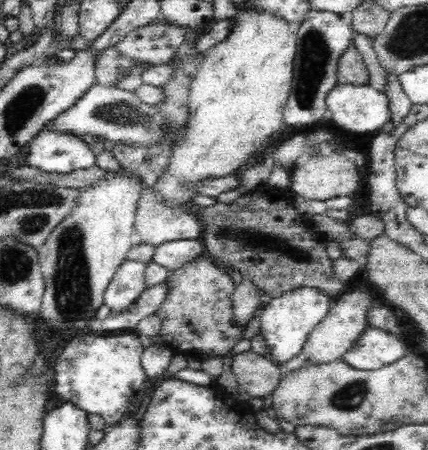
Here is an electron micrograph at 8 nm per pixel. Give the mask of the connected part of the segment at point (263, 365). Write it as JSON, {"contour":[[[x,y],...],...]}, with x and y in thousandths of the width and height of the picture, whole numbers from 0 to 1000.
{"contour":[[[586,776],[542,791],[540,827],[577,884],[636,873],[652,849],[652,822]]]}

